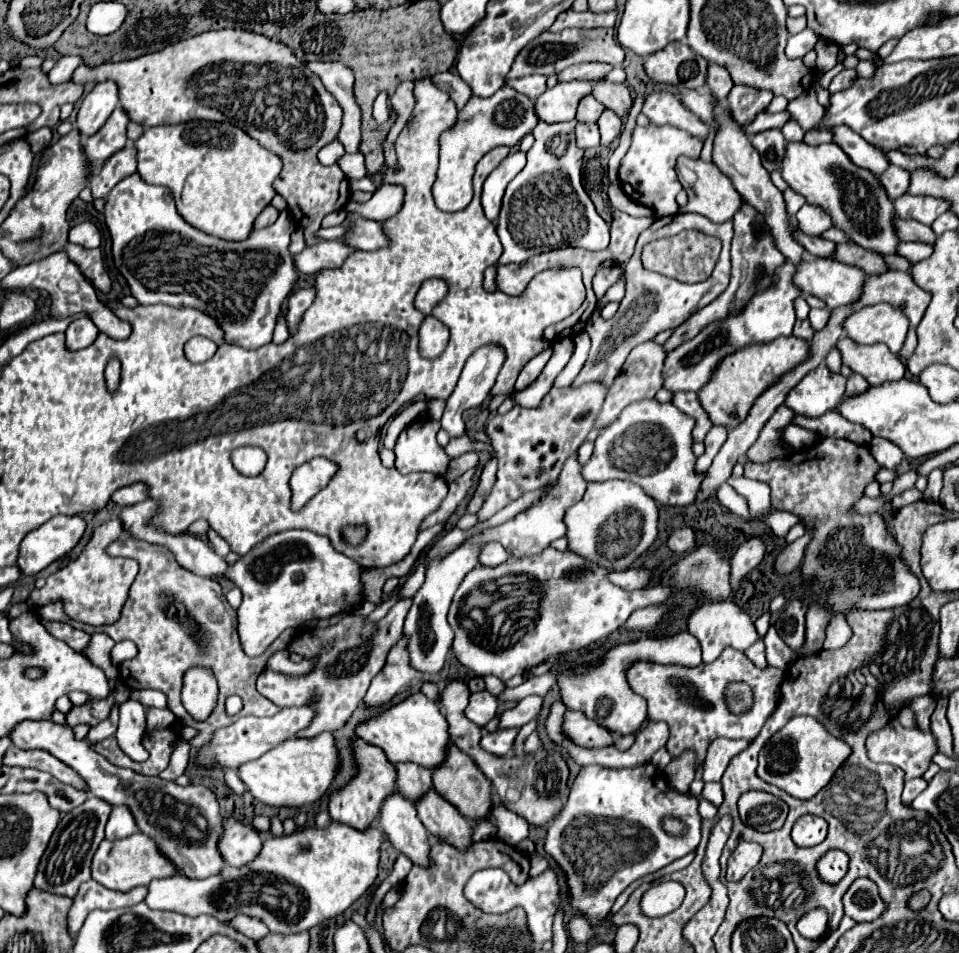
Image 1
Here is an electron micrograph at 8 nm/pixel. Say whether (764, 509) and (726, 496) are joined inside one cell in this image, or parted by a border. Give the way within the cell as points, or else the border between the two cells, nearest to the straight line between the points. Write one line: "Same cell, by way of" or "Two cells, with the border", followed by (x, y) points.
Two cells, with the border (726, 482), (728, 483), (728, 485), (732, 486), (732, 489), (734, 489), (736, 493), (739, 493), (747, 501), (750, 515), (754, 519)

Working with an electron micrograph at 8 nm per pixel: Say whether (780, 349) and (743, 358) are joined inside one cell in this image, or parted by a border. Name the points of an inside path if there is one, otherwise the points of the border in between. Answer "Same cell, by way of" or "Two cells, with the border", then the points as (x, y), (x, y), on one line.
Same cell, by way of (763, 364)

